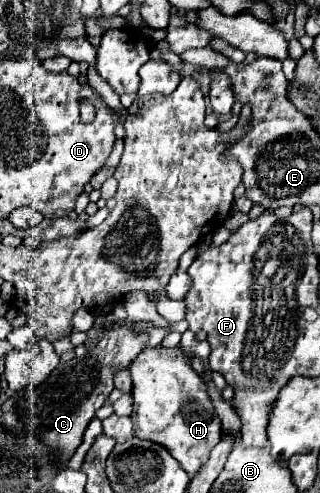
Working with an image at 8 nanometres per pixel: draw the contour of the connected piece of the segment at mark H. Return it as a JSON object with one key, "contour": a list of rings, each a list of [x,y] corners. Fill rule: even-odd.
{"contour":[[[148,348],[132,362],[132,398],[134,398],[134,434],[142,440],[152,440],[168,448],[188,476],[208,462],[212,448],[222,438],[222,424],[214,412],[204,380],[186,362],[188,356],[176,348]]]}

